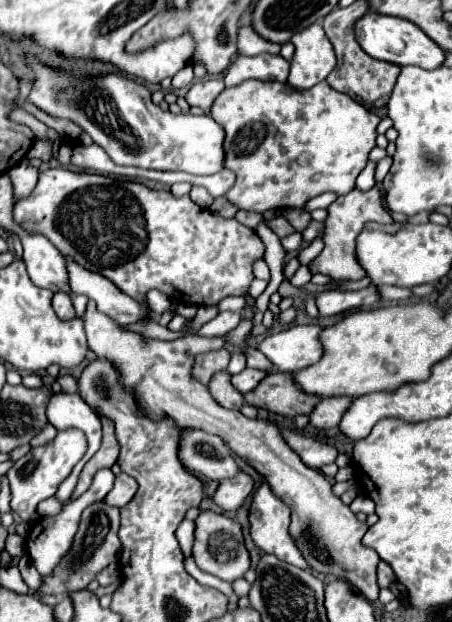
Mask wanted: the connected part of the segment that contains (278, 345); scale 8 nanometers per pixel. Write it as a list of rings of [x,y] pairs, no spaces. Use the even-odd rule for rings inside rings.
[[[292,326],[268,335],[258,349],[272,362],[275,372],[294,372],[320,358],[320,330],[320,326]]]

